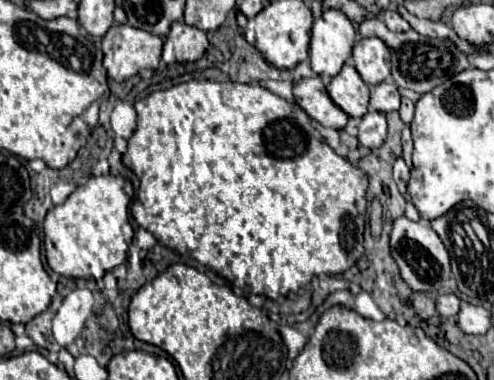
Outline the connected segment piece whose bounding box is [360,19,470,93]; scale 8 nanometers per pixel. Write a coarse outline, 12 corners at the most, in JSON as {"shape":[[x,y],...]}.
{"shape":[[380,19],[360,25],[390,47],[396,85],[428,93],[470,67],[450,39]]}

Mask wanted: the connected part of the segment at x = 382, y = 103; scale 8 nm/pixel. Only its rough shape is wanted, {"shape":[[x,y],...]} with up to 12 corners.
{"shape":[[394,83],[370,87],[370,111],[390,113],[400,107]]}

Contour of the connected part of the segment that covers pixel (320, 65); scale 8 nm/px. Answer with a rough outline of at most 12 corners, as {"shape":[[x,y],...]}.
{"shape":[[340,9],[314,21],[310,65],[334,77],[350,59],[356,31]]}

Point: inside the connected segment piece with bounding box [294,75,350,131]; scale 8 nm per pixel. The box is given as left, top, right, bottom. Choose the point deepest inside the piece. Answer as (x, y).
(310, 94)

